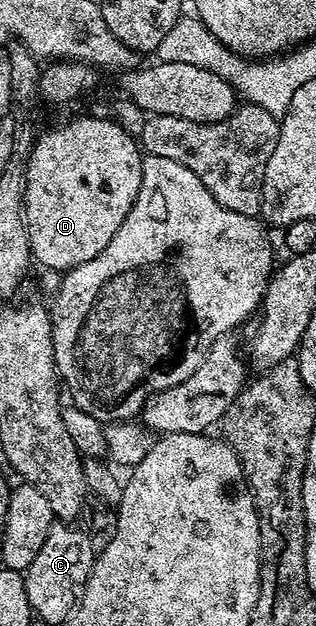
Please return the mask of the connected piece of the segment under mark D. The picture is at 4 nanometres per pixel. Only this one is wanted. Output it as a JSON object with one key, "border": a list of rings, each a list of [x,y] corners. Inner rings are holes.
{"border":[[[84,115],[81,119],[72,119],[69,123],[64,123],[61,127],[46,132],[45,135],[37,134],[32,145],[32,152],[28,158],[28,168],[24,170],[26,185],[22,196],[24,226],[28,229],[28,249],[31,258],[35,262],[37,259],[41,268],[67,273],[72,268],[98,257],[98,253],[102,253],[102,249],[106,249],[106,245],[110,245],[110,237],[114,237],[114,233],[118,233],[118,225],[122,225],[122,221],[126,221],[126,213],[130,213],[130,209],[138,197],[138,189],[142,185],[143,164],[142,148],[139,142],[109,117],[99,119],[96,115]]]}

